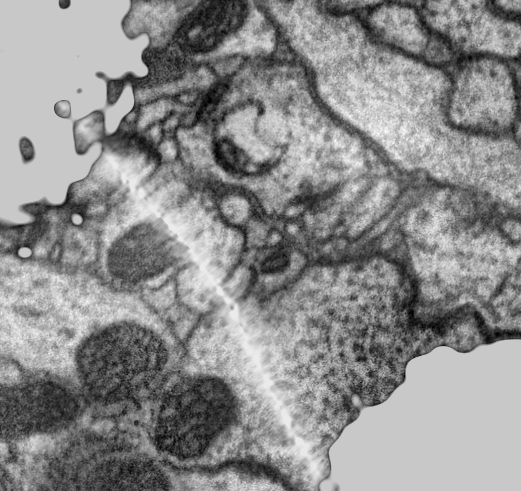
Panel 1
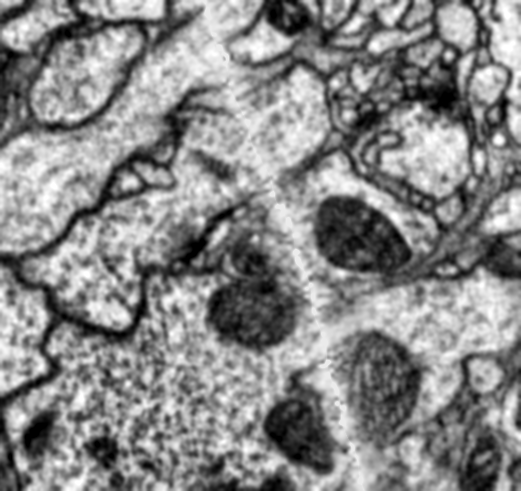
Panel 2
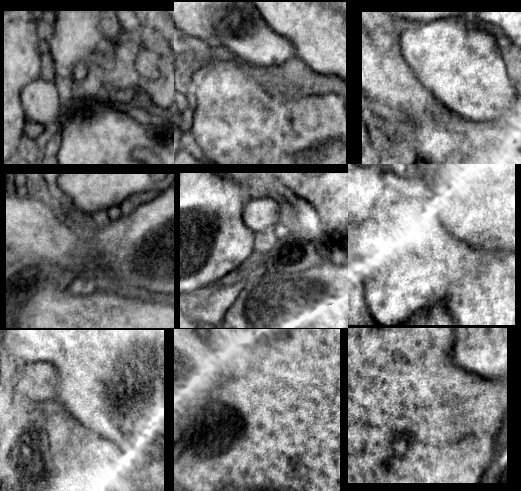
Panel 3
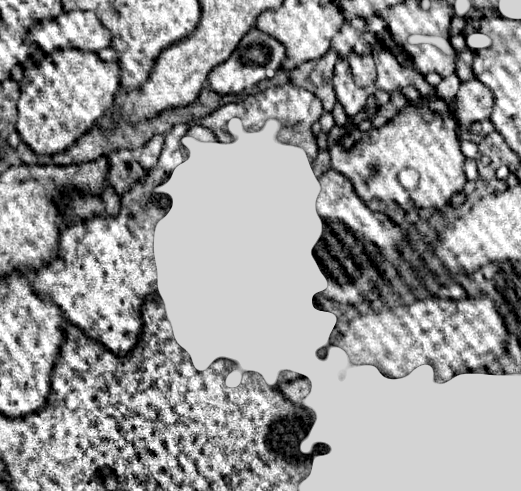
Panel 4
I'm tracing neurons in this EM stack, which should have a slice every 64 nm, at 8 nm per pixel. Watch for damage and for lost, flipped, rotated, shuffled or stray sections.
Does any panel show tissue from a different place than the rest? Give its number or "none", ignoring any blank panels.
none

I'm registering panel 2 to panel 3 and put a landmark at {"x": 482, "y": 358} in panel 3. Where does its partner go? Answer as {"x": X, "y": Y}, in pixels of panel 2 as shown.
{"x": 19, "y": 369}

